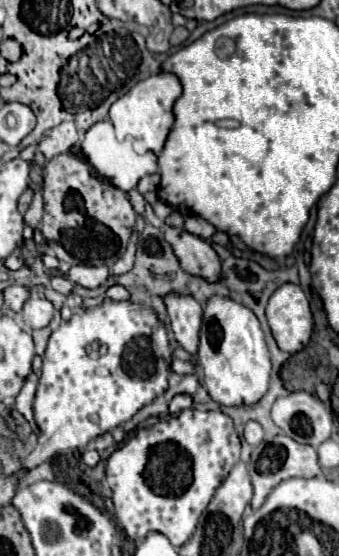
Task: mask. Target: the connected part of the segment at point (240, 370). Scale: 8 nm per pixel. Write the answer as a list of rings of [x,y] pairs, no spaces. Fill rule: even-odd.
[[[212,296],[204,308],[198,362],[204,372],[204,388],[222,406],[254,406],[270,386],[270,354],[258,318],[246,306]]]

